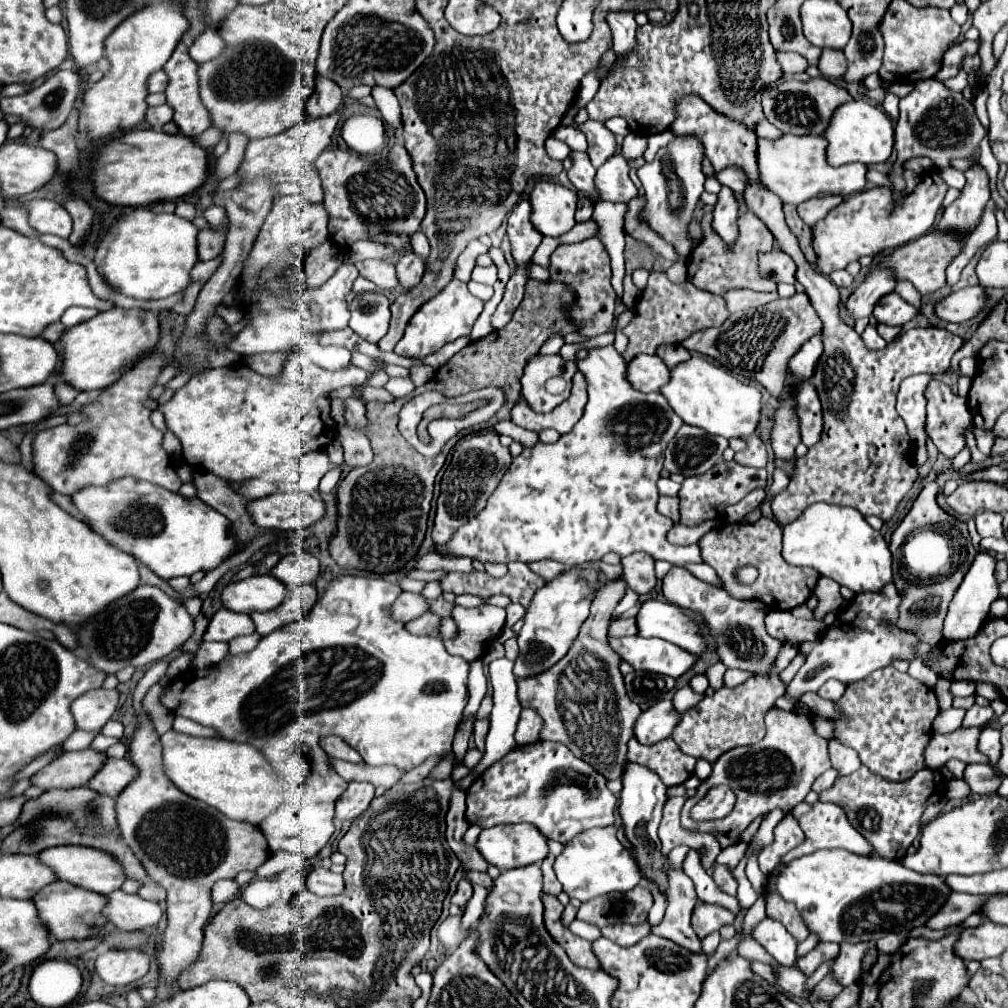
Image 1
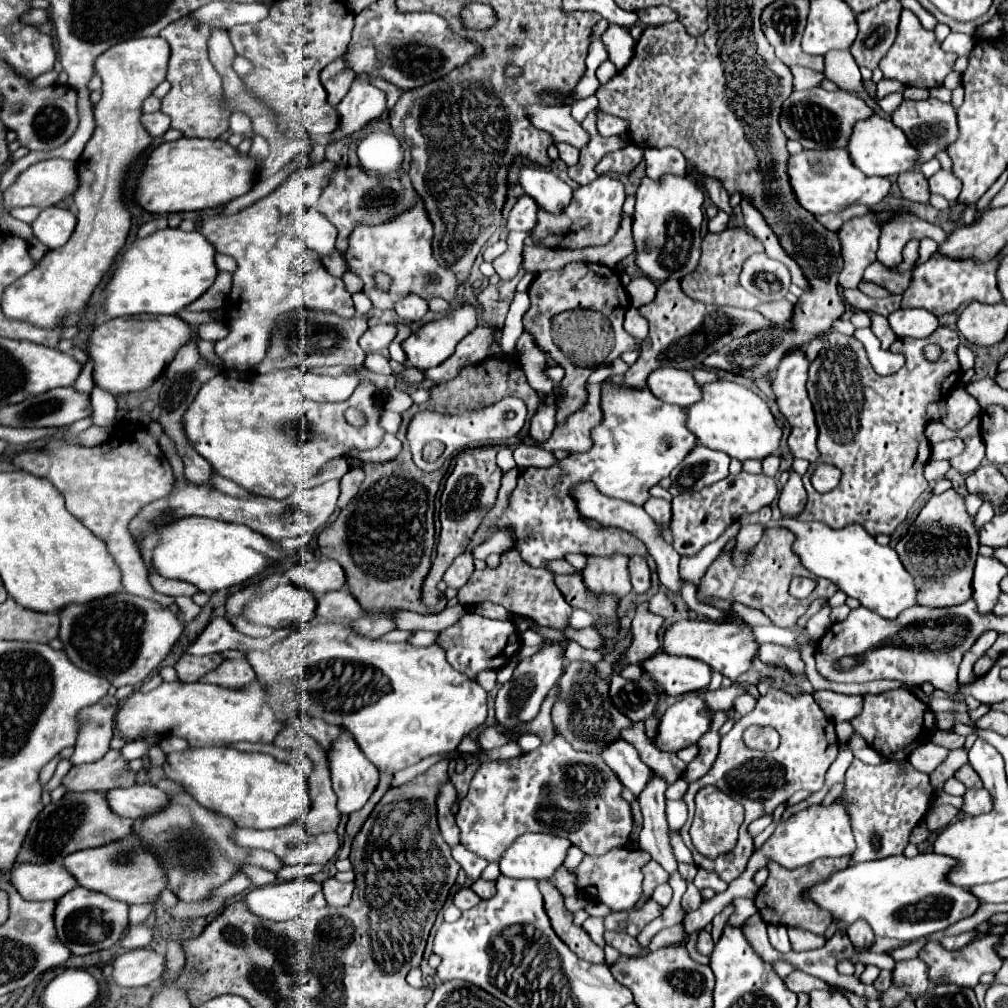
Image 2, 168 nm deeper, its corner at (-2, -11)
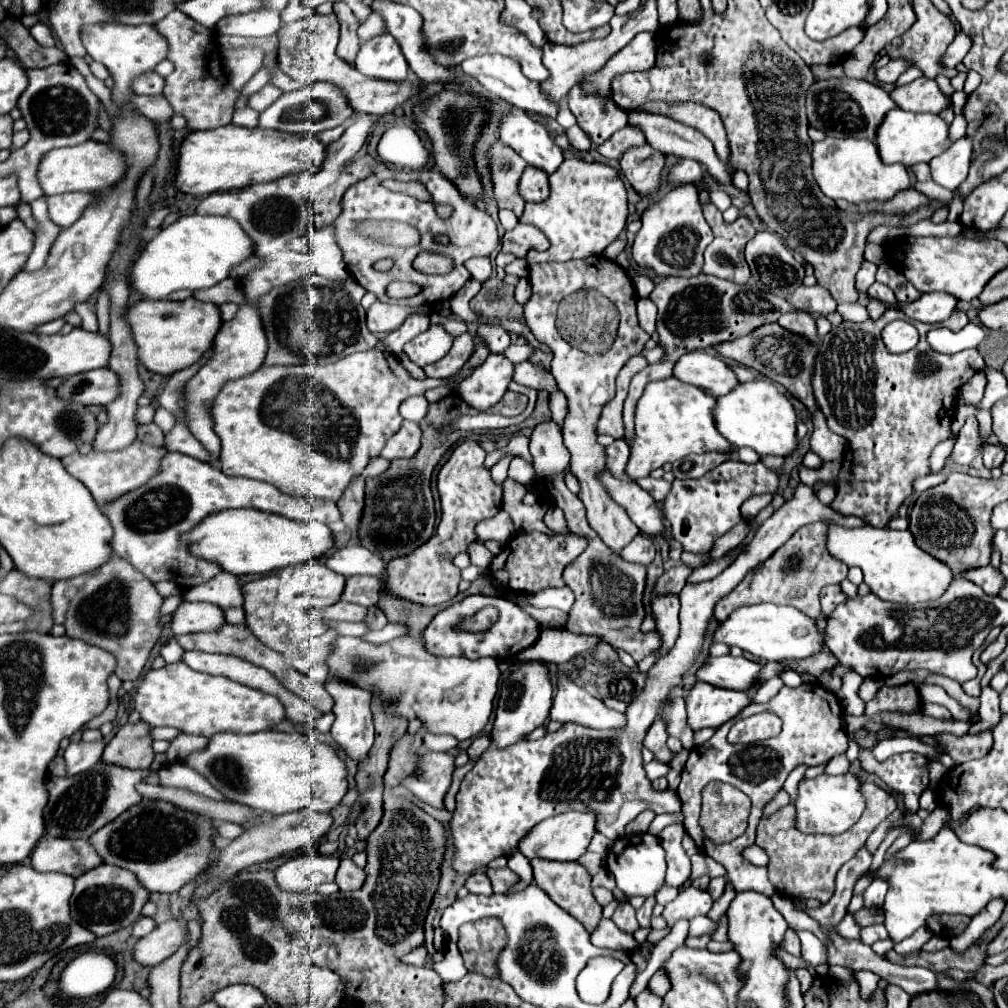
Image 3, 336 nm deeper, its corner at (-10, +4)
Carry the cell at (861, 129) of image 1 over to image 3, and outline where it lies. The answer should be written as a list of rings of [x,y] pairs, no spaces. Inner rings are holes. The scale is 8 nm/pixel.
[[[894,108],[888,112],[884,118],[884,124],[878,130],[878,148],[880,148],[880,158],[884,164],[904,164],[904,166],[914,166],[920,162],[930,162],[932,158],[944,154],[950,146],[950,132],[948,124],[940,116],[932,114],[916,114],[916,112],[906,112],[900,108]]]

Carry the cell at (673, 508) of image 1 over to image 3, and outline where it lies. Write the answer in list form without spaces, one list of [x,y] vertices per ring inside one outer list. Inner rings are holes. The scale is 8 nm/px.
[[[646,476],[644,480],[636,480],[636,484],[640,484],[640,488],[644,488],[658,502],[662,502],[666,498],[666,494],[670,492],[670,482],[662,480],[662,478],[656,480],[652,476]]]

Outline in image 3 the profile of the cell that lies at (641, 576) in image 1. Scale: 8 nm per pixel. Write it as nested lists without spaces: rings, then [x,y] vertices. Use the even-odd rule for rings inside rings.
[[[642,532],[630,542],[624,546],[624,550],[620,552],[620,556],[628,562],[638,562],[638,564],[644,564],[648,566],[652,560],[654,560],[654,544],[648,536],[644,536]]]

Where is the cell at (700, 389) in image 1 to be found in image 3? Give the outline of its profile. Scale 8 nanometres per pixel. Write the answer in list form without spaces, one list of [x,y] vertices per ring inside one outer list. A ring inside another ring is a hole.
[[[766,380],[740,382],[730,394],[720,396],[714,408],[714,420],[726,440],[732,440],[738,448],[752,448],[760,456],[790,456],[798,446],[794,406],[782,392],[778,392],[776,384]]]

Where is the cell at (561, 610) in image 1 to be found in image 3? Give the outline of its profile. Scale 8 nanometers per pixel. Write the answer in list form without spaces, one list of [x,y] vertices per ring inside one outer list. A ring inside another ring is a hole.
[[[528,662],[516,670],[512,670],[500,684],[500,698],[496,720],[490,732],[490,740],[494,748],[508,748],[520,740],[524,740],[532,730],[542,726],[552,708],[552,680],[548,668],[540,662]]]

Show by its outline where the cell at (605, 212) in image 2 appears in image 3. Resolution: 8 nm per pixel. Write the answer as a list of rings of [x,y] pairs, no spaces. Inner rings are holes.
[[[566,158],[560,168],[550,176],[550,198],[538,204],[528,202],[522,224],[532,224],[550,240],[550,248],[544,252],[530,250],[526,262],[568,262],[574,258],[588,258],[600,254],[626,226],[628,202],[626,188],[616,168],[598,162],[586,162],[580,158]]]

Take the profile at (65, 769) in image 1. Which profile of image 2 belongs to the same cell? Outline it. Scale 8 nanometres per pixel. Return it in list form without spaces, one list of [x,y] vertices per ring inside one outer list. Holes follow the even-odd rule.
[[[108,751],[102,759],[86,765],[76,765],[62,779],[68,791],[110,791],[116,787],[130,787],[136,773],[128,769],[126,759],[118,751]]]

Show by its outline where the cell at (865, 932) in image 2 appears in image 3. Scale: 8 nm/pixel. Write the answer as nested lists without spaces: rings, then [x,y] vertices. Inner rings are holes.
[[[872,880],[872,884],[864,892],[864,906],[880,908],[884,904],[886,892],[888,892],[888,880]]]

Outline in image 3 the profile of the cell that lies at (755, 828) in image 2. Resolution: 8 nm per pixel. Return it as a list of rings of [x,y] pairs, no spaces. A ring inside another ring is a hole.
[[[780,790],[778,792],[778,796],[764,808],[764,816],[768,816],[768,814],[772,814],[774,810],[780,810],[782,806],[786,806],[786,804],[790,804],[790,796],[788,796],[788,792],[786,790]]]

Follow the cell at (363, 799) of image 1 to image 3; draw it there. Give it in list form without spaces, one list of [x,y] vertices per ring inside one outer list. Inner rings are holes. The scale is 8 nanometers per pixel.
[[[330,676],[326,680],[326,690],[328,694],[334,698],[334,714],[336,720],[332,724],[332,738],[334,742],[338,742],[350,758],[354,758],[356,762],[366,760],[372,744],[374,744],[374,724],[372,724],[372,712],[370,712],[370,694],[364,692],[362,688],[356,688],[354,684],[344,684],[344,680],[336,680],[336,676]]]

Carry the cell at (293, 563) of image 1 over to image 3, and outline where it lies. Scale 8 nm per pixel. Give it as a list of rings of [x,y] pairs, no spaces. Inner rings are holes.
[[[350,542],[346,548],[338,550],[326,560],[326,566],[342,576],[352,574],[368,574],[368,576],[382,576],[386,572],[386,564],[380,554],[370,552],[358,542]]]

